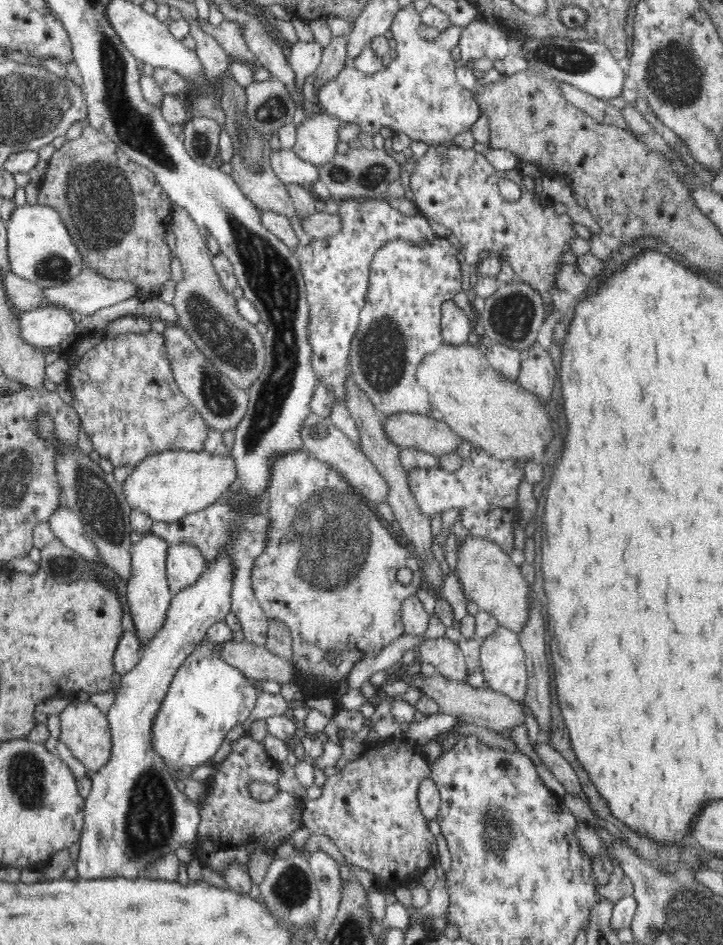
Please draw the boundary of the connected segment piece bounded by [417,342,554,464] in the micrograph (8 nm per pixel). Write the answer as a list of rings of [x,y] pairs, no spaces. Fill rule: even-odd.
[[[443,342],[435,352],[430,352],[424,358],[417,369],[417,380],[422,387],[428,389],[428,397],[436,416],[456,434],[494,458],[516,460],[522,464],[530,460],[538,461],[550,440],[554,438],[552,419],[546,412],[540,396],[534,395],[532,391],[526,391],[513,377],[503,375],[501,370],[491,365],[479,344],[464,343],[452,346]]]

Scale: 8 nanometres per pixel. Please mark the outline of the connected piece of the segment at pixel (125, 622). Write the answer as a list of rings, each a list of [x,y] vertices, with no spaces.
[[[123,612],[121,616],[123,633],[118,641],[113,654],[114,670],[119,675],[128,674],[142,658],[142,647],[139,640],[132,633],[132,622],[128,620],[128,612]]]

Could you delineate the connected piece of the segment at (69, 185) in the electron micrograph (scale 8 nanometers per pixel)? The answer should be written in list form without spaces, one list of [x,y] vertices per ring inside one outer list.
[[[83,124],[82,134],[77,139],[66,142],[51,155],[47,162],[44,174],[39,183],[40,194],[38,195],[38,204],[46,205],[53,210],[56,210],[64,223],[64,227],[68,229],[76,249],[80,251],[82,259],[84,259],[84,266],[92,270],[96,270],[101,276],[111,278],[111,280],[128,280],[136,284],[137,294],[140,297],[155,296],[158,294],[160,287],[171,278],[171,256],[176,255],[175,251],[171,251],[167,246],[167,230],[170,228],[170,210],[173,202],[170,197],[164,192],[161,184],[158,182],[154,173],[132,160],[127,154],[120,150],[120,145],[113,143],[108,136],[104,135],[102,131],[96,131],[88,124]]]

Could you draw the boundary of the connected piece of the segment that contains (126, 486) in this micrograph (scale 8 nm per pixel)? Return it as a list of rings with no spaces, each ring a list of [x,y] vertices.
[[[168,450],[142,460],[121,486],[131,509],[146,513],[153,522],[168,523],[209,508],[226,495],[236,480],[237,466],[231,455],[216,455],[205,450]]]

